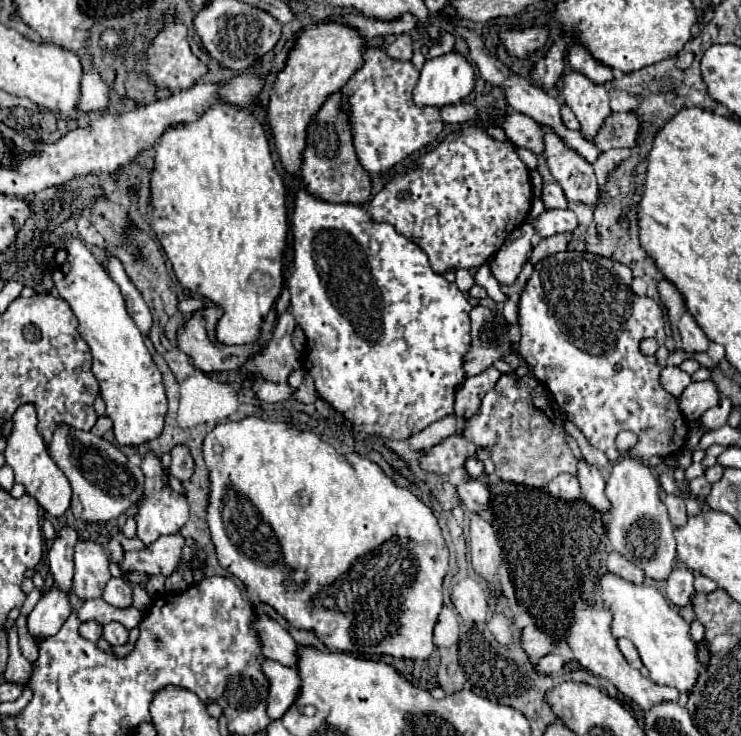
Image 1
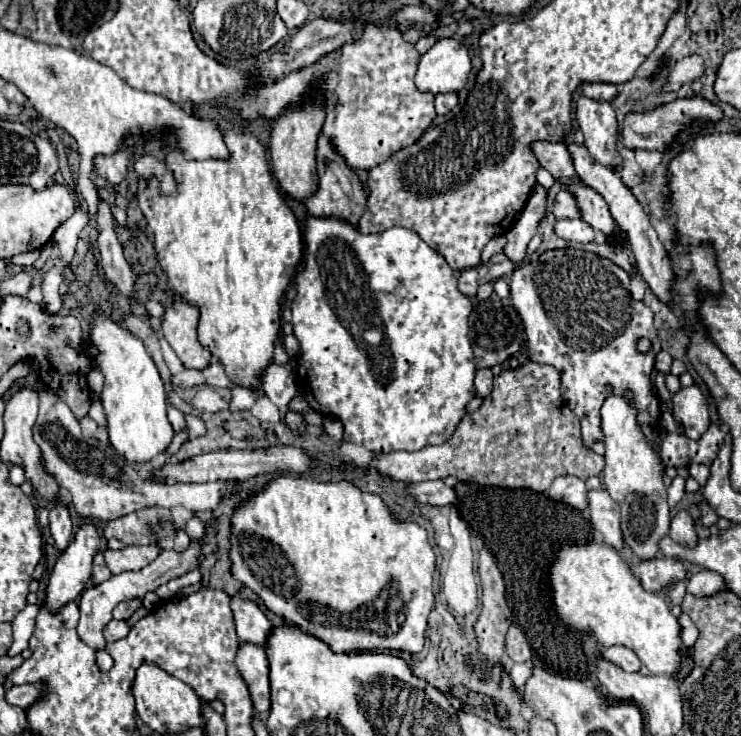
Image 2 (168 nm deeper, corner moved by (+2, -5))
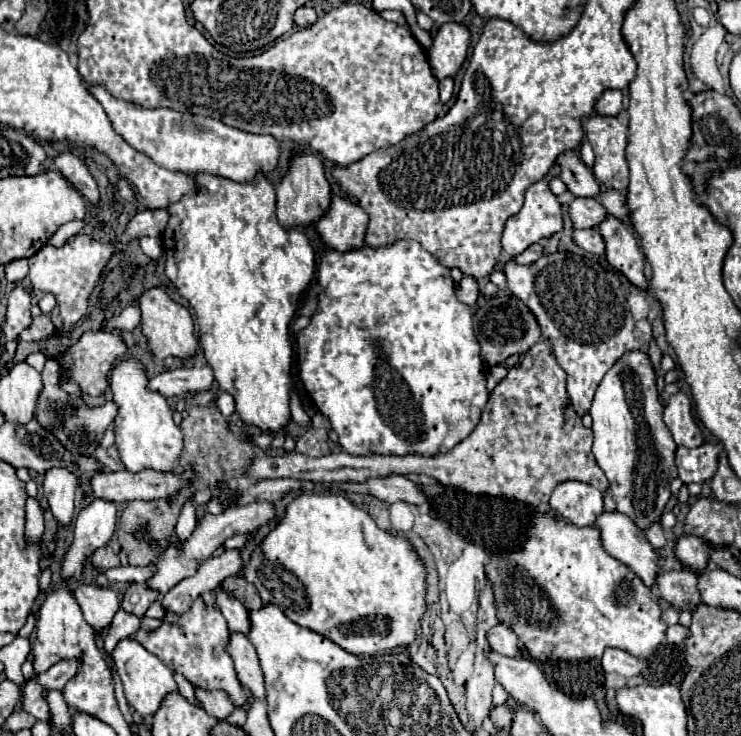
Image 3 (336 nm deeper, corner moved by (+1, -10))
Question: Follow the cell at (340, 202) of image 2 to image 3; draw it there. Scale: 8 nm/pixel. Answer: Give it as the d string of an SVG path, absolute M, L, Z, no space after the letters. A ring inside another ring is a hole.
M333 194L329 210L317 222L317 232L329 248L347 252L363 246L367 222L369 216L363 208Z

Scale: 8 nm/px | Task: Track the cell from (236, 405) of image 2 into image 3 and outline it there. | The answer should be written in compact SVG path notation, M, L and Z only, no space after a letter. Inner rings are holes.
M221 392L219 398L217 398L217 408L221 410L223 416L233 416L237 410L235 410L235 400L233 396L229 396L229 392Z

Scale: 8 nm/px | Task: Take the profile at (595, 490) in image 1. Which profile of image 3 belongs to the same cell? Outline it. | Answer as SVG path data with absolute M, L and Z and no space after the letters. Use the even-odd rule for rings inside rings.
M603 512L595 520L607 554L629 566L645 586L653 586L659 572L659 556L647 542L645 534L621 512Z

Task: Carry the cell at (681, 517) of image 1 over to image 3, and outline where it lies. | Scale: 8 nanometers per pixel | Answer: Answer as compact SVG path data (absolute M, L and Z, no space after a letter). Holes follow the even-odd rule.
M683 534L677 540L675 556L681 560L681 564L691 566L695 572L701 572L707 566L707 560L709 560L709 546L707 546L707 552L705 552L705 542L699 536Z

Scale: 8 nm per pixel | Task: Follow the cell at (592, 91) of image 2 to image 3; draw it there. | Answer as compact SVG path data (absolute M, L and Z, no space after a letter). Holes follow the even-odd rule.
M605 90L595 102L595 112L601 116L617 116L623 110L621 90Z

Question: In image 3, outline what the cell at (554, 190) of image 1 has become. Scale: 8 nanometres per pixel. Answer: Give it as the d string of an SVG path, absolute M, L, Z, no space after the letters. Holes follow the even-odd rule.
M575 198L569 204L569 216L573 228L593 228L601 220L605 220L607 212L595 198Z

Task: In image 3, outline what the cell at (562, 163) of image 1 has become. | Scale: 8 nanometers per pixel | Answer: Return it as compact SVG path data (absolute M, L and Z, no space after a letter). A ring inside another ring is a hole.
M607 216L601 224L597 224L597 232L601 232L605 240L607 262L625 274L629 282L647 290L647 280L643 276L643 252L633 230L615 216Z

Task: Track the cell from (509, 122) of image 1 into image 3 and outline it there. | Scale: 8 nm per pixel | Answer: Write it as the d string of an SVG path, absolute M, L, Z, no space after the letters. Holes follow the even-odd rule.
M567 150L567 152L559 154L557 164L561 168L561 176L559 178L565 182L565 186L569 188L569 192L573 196L595 198L599 194L601 186L595 180L591 168L587 170L587 166L583 164L583 160L577 154L577 150Z

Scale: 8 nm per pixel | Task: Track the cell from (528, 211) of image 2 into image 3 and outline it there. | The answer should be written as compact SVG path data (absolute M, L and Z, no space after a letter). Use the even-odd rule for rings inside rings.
M557 164L551 168L551 172L549 172L543 180L535 182L535 184L527 190L527 194L525 194L525 204L523 204L521 212L515 214L515 216L511 216L511 218L505 222L505 230L503 230L503 236L501 236L501 246L503 246L503 252L505 252L509 258L519 256L523 250L527 250L527 246L531 246L531 244L539 242L541 238L547 238L547 236L551 236L551 234L555 234L555 232L559 232L559 230L563 228L561 204L557 202L557 196L555 196L555 194L549 190L549 186L547 186L547 182L549 182L551 176L559 176L559 166L557 166Z

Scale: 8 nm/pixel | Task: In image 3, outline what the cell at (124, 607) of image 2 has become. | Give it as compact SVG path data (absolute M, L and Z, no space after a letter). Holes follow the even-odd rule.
M129 584L129 588L123 594L121 608L125 612L133 612L135 616L141 618L157 596L159 594L155 590L149 590L145 584Z

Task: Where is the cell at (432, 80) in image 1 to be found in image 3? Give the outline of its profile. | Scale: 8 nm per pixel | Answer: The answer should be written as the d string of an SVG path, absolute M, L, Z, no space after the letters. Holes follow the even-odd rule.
M443 24L433 38L433 46L427 50L431 72L437 80L451 78L459 72L467 58L469 30L461 24Z

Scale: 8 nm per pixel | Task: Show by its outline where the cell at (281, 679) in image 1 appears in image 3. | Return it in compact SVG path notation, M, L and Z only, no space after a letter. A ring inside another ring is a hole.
M239 632L231 634L231 642L229 642L227 650L233 656L239 682L249 688L253 698L265 700L265 682L263 682L259 656L257 656L253 644L249 642L249 638L245 634L239 634Z

